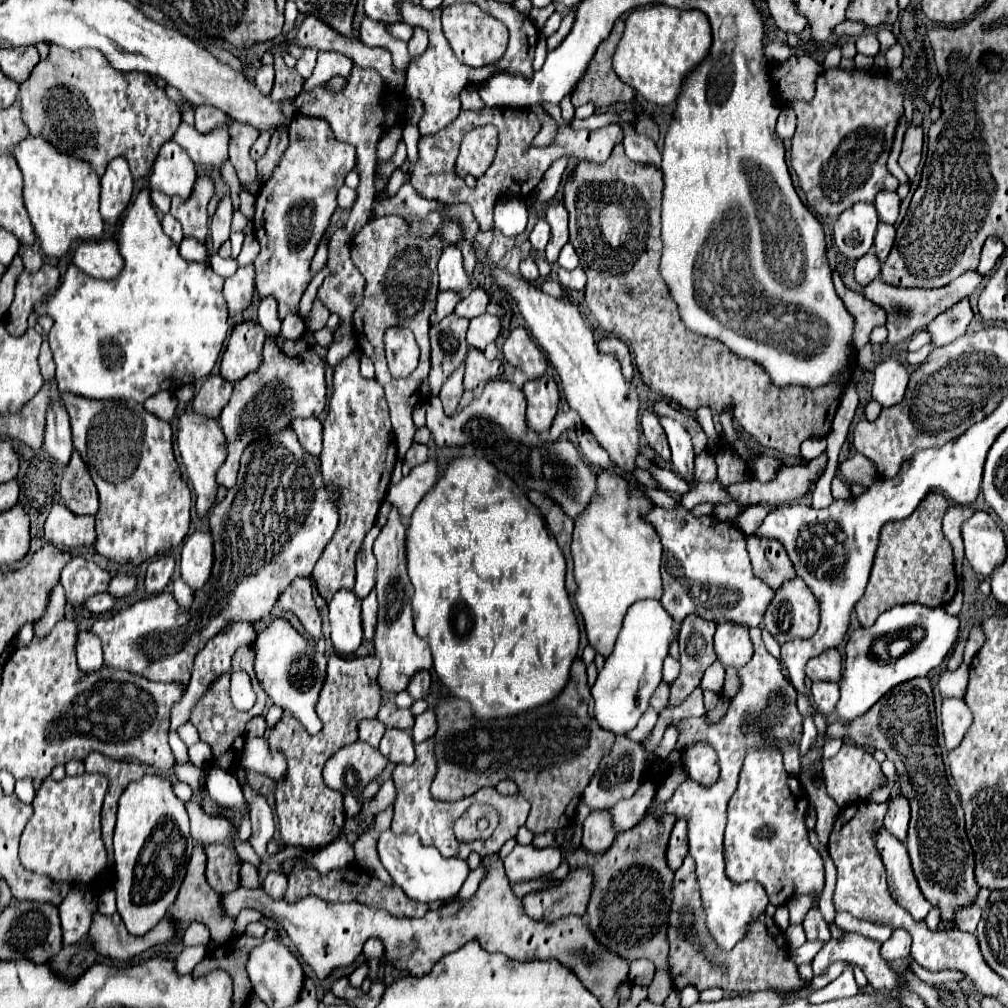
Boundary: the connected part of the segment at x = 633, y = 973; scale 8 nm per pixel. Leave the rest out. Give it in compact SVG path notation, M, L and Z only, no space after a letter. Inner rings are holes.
M648 959L632 961L632 963L630 963L630 981L636 983L636 985L650 985L655 970L654 963L648 961Z

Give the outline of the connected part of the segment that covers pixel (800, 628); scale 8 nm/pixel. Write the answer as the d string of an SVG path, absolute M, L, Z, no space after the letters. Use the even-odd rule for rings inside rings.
M794 577L776 589L764 613L762 627L782 645L788 639L814 635L818 621L818 603L812 591L804 587L800 577Z

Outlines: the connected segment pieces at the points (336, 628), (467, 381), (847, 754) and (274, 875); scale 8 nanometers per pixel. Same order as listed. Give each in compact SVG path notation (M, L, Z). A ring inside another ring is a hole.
M340 589L330 601L330 637L338 655L354 653L362 643L360 599L354 591Z
M470 349L468 359L466 359L466 375L464 375L464 387L474 391L480 385L498 379L504 373L504 367L498 359L488 361L482 351Z
M844 743L838 755L826 761L824 773L826 773L826 791L836 801L838 807L846 807L848 803L864 801L864 797L868 797L872 789L886 785L886 777L880 771L880 765L874 761L874 757L864 747L858 747L852 743L850 745Z
M270 872L263 883L263 889L274 900L282 899L287 887L286 875L278 872Z

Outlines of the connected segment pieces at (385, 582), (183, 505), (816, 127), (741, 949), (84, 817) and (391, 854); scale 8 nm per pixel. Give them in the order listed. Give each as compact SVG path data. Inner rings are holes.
M398 509L390 511L390 519L380 531L378 539L374 541L374 557L378 561L376 567L376 591L378 591L378 625L374 633L374 655L380 657L382 665L378 671L378 685L384 693L400 693L408 687L408 681L416 671L430 671L432 669L432 657L428 643L424 643L414 633L412 623L412 583L406 573L406 525L402 517L398 515Z
M64 393L62 401L70 413L74 447L88 465L92 481L100 493L100 509L96 513L96 545L94 549L112 563L140 565L162 551L170 551L182 543L190 525L190 489L182 481L172 449L172 429L148 413L136 401L94 401Z
M826 69L816 79L814 99L810 103L794 101L792 109L796 111L798 125L792 137L790 163L800 179L800 187L806 193L808 205L814 207L816 213L824 217L838 217L854 203L872 203L882 189L896 191L898 179L888 173L886 159L894 141L898 119L904 113L900 85L890 81L886 75L876 77L872 71Z
M686 855L682 867L674 873L672 917L668 921L668 943L670 943L668 971L672 983L678 989L692 985L698 991L720 987L724 991L736 991L736 993L756 993L768 989L786 993L810 987L810 981L804 983L798 975L796 965L788 961L790 953L782 931L766 915L760 915L760 919L752 923L746 939L742 939L732 951L716 947L716 943L712 943L712 935L708 935L708 925L704 919L704 909L696 879L696 863L690 855Z
M78 775L54 781L44 779L34 797L34 815L28 821L20 841L22 865L56 881L90 883L106 867L106 851L100 837L100 809L108 789L104 775Z
M392 829L382 831L378 835L376 851L380 857L382 867L390 873L392 881L404 889L404 893L422 903L434 903L434 901L448 901L458 895L462 883L466 881L470 869L468 863L458 859L458 857L442 857L434 847L424 847L420 843L418 835L408 835L408 833L394 833Z

